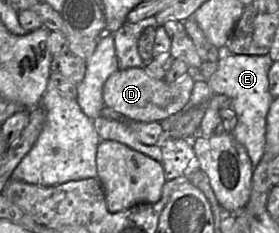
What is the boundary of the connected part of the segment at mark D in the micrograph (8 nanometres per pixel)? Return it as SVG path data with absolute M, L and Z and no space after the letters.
M144 67L118 69L103 86L103 101L106 107L121 114L127 121L161 122L185 107L190 100L195 81L191 71L177 81L167 83L153 78Z

